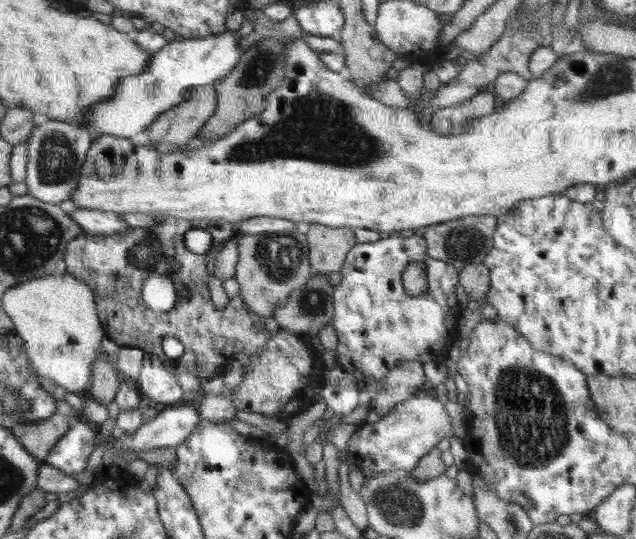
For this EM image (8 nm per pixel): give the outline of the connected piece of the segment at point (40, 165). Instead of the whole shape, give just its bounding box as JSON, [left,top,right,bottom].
[25,119,93,204]

